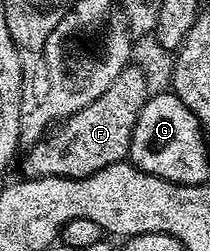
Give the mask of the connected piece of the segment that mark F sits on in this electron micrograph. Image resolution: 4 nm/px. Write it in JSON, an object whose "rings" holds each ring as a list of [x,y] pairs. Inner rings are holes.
{"rings":[[[135,63],[128,64],[100,97],[62,123],[56,124],[47,135],[26,150],[28,152],[23,159],[22,174],[26,178],[69,176],[80,179],[106,165],[124,162],[128,158],[137,113],[150,95],[142,69]]]}

